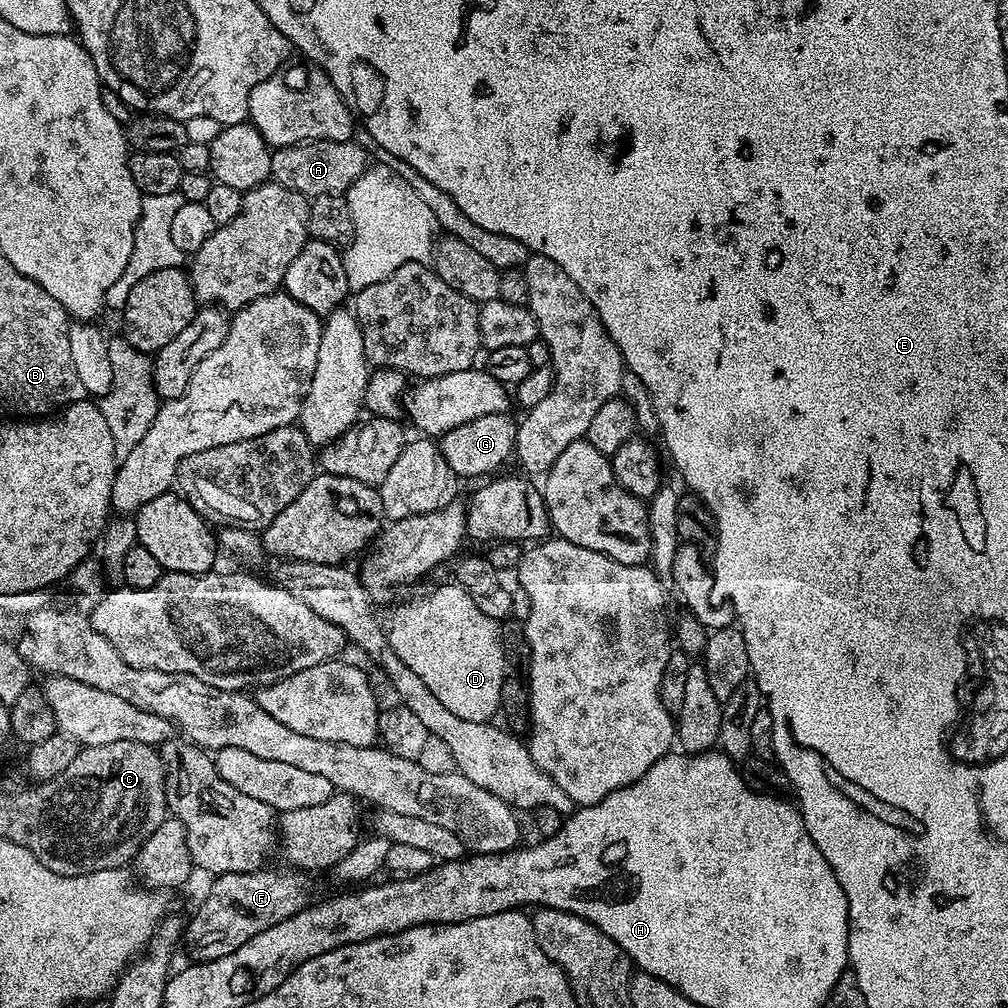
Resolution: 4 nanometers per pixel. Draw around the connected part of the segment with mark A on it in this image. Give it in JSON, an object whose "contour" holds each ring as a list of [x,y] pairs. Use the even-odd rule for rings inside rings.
{"contour":[[[309,140],[307,144],[291,144],[273,151],[271,179],[309,198],[322,194],[344,194],[348,187],[363,175],[369,164],[367,154],[352,140]]]}

